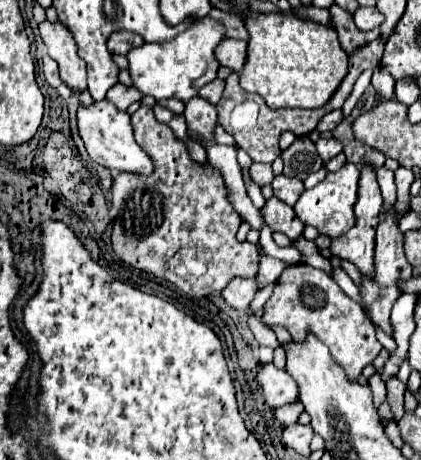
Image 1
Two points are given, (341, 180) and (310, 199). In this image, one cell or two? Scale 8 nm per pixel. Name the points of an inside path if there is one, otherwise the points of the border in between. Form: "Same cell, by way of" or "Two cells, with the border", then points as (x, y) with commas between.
Same cell, by way of (319, 192), (312, 197)

